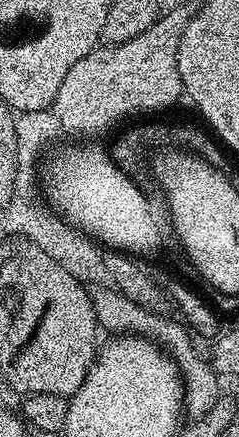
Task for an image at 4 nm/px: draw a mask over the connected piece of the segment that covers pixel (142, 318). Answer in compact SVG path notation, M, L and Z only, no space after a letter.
M95 288L91 292L91 301L95 307L95 323L102 331L104 328L110 334L145 336L148 340L154 340L174 360L175 367L179 369L179 377L183 379L183 407L186 415L189 414L191 418L204 416L216 400L220 399L220 377L204 357L203 360L199 357L187 324L178 319L170 320L169 317L162 316L159 310L147 315L140 304L117 290Z

